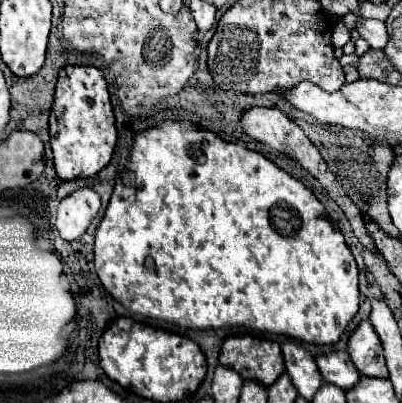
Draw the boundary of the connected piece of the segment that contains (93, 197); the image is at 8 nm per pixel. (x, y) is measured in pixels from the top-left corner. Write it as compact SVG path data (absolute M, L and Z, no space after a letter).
M79 189L65 197L57 209L57 231L61 239L69 243L81 239L99 207L99 195L93 189Z

